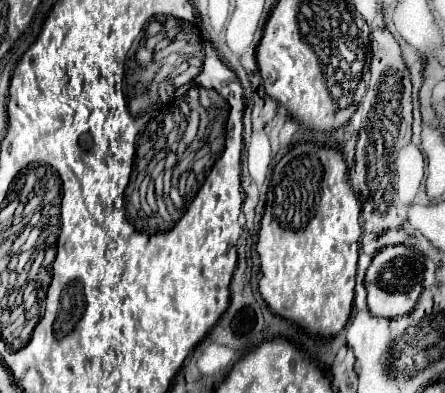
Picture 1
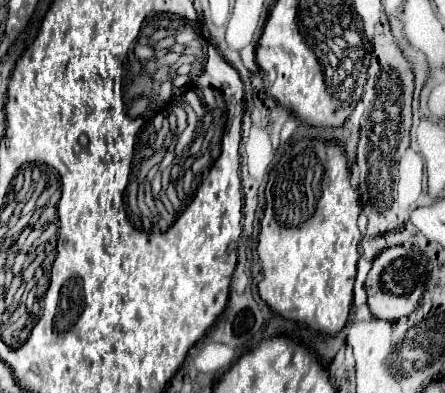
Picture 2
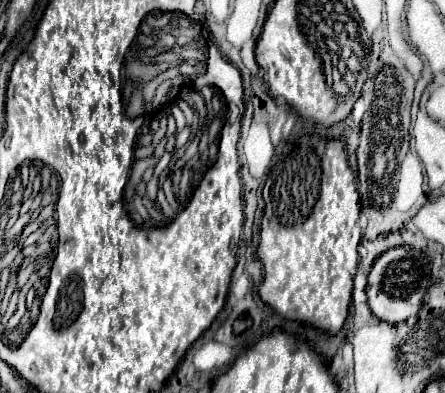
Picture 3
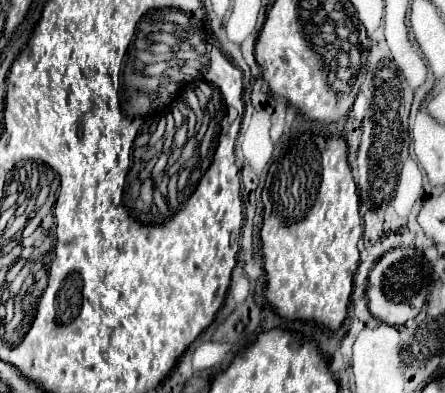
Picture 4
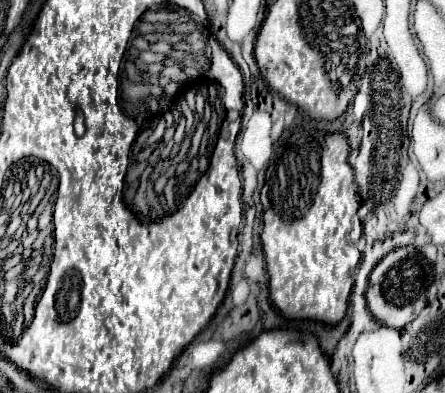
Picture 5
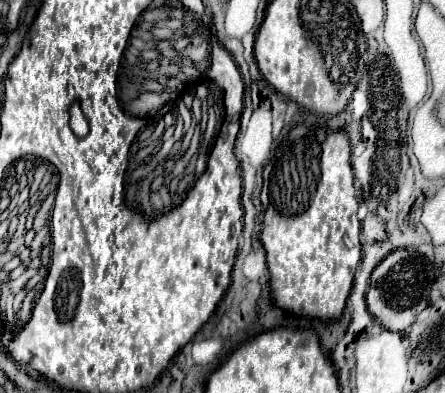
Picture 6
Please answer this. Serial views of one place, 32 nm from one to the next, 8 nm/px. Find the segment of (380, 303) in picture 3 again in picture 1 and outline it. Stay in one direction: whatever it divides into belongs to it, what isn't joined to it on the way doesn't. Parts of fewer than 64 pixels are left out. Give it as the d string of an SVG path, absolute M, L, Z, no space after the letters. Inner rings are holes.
M386 246L374 258L366 272L364 286L368 290L368 308L374 316L388 320L410 314L422 294L424 280L424 254L406 246Z

